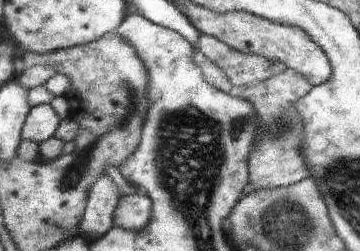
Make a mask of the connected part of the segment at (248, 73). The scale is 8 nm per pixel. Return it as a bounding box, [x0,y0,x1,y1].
[197,34,274,86]

